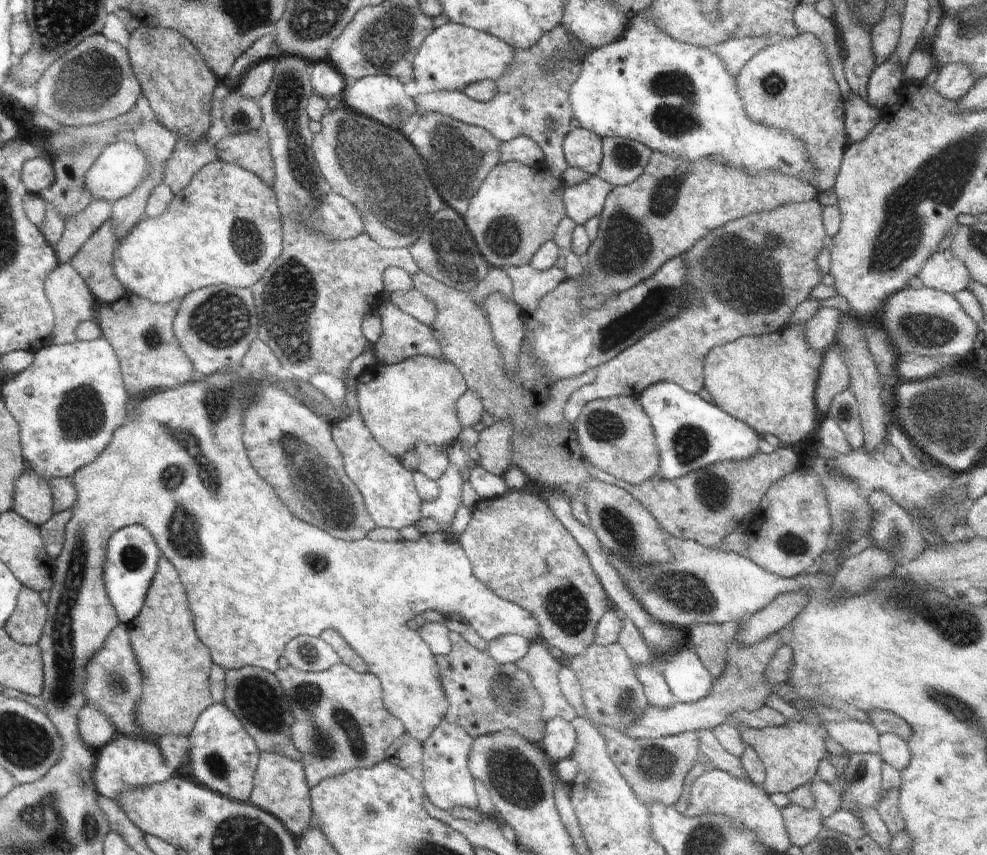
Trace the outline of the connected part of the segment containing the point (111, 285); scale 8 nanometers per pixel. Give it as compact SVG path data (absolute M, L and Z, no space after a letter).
M108 219L69 262L86 282L88 290L104 304L112 304L124 295L123 286L112 270L112 255L119 243L116 228L118 224Z

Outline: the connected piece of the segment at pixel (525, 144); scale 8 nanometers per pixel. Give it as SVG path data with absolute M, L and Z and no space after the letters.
M517 136L508 142L500 144L500 160L498 162L510 162L518 160L524 166L543 166L545 156L538 144L528 136Z

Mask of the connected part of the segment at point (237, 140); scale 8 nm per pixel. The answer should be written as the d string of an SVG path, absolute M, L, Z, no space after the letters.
M258 132L248 134L227 134L214 145L218 159L238 166L256 174L266 186L272 188L275 179L270 146L262 140Z

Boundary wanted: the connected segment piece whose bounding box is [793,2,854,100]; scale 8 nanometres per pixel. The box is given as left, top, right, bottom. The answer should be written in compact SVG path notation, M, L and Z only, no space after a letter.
M801 2L793 10L793 20L800 32L814 34L824 44L828 60L830 60L830 68L834 72L841 95L844 100L848 100L854 92L852 92L844 74L843 60L840 58L840 39L835 23L822 16L816 10L815 4Z

